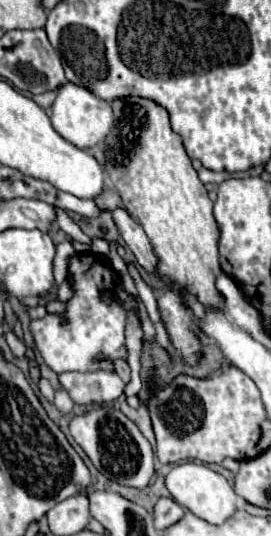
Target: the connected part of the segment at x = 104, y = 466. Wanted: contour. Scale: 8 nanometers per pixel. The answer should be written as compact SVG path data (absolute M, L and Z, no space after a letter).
M114 404L94 406L84 416L74 416L70 422L70 434L76 444L86 452L98 472L108 480L122 486L146 488L154 474L154 452L150 442L142 436L138 426L130 422Z

